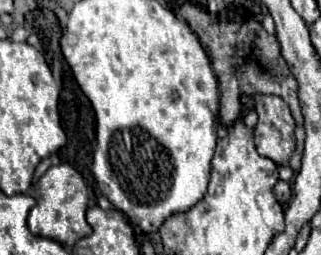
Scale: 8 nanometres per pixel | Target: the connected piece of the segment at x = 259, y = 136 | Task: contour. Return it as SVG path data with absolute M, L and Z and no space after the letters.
M255 94L253 104L259 116L255 126L257 152L275 164L285 164L295 150L295 120L287 102L279 96Z

